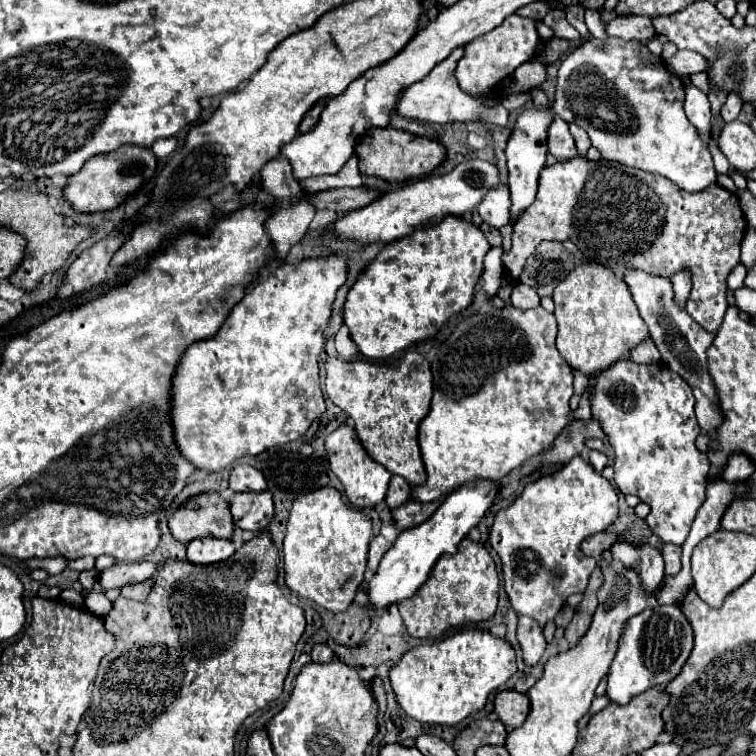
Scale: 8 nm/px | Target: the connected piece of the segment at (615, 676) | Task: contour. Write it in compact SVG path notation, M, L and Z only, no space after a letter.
M650 605L646 611L626 621L618 641L616 657L608 671L608 697L618 705L626 705L630 697L644 693L648 687L666 687L684 667L694 649L694 631L676 605Z

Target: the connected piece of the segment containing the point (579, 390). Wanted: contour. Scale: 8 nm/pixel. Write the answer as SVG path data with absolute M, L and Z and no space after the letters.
M573 370L573 376L574 392L578 395L582 395L587 390L590 383L589 377L587 378L585 374L581 373L578 370Z

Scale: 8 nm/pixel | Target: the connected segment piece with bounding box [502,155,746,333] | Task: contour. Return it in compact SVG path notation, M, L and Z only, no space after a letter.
M576 155L574 159L562 159L542 169L538 179L538 195L534 203L518 217L518 223L514 223L512 249L502 255L502 267L512 281L518 281L526 259L534 253L540 241L566 239L574 241L586 259L612 269L618 277L622 277L628 269L644 269L670 277L688 265L692 269L692 291L686 299L686 311L704 329L716 333L728 307L726 279L740 259L740 239L746 231L746 219L738 205L736 195L716 183L706 187L706 191L686 193L662 175L646 173L606 159L588 161Z

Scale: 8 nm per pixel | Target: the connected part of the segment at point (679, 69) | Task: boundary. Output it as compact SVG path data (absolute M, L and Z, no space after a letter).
M678 51L672 59L666 61L666 65L676 75L692 75L706 71L706 67L710 67L710 59L698 55L696 51Z

